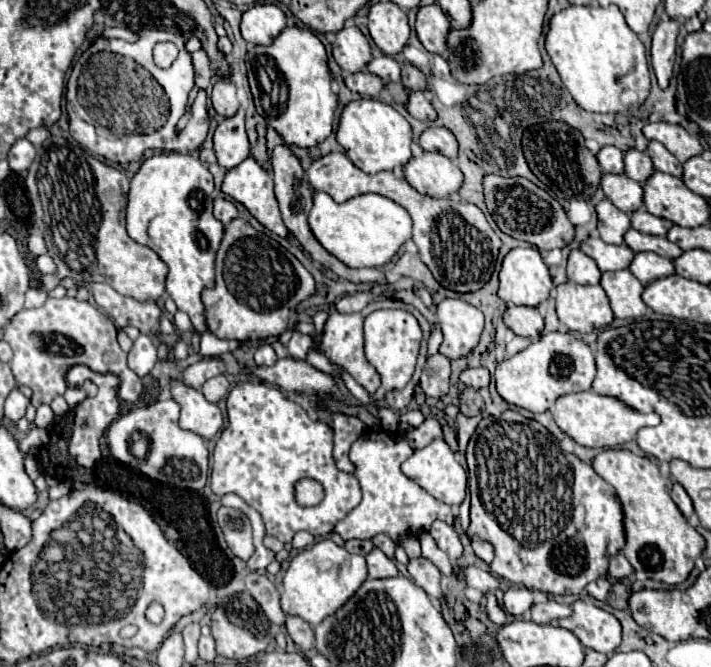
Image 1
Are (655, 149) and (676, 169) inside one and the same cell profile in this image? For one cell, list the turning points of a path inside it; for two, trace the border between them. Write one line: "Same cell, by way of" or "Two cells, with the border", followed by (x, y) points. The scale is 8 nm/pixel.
Same cell, by way of (670, 163)

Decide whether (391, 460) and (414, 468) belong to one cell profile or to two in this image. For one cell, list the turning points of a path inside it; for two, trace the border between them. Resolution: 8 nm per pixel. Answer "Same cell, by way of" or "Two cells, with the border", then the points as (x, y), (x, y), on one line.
Two cells, with the border (414, 451), (413, 455), (401, 464), (403, 474), (417, 482), (433, 498), (448, 504), (454, 509)

